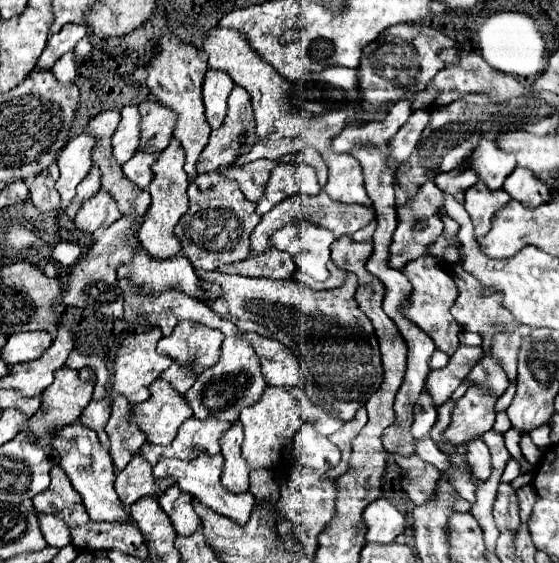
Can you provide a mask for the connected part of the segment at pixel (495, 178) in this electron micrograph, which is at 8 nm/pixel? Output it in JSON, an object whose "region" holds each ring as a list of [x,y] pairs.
{"region":[[[480,139],[470,157],[464,159],[464,167],[476,171],[478,181],[490,189],[502,189],[504,179],[516,169],[516,157],[500,151],[494,141]]]}

